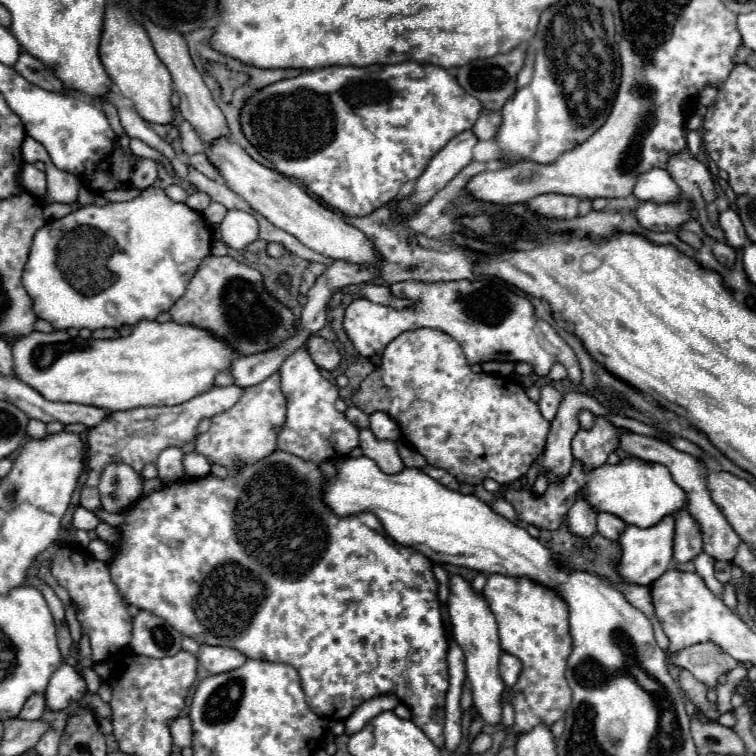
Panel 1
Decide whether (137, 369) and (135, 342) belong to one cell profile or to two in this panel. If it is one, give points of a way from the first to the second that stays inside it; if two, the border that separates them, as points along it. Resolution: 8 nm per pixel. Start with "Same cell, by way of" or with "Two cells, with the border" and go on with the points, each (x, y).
Same cell, by way of (149, 365)

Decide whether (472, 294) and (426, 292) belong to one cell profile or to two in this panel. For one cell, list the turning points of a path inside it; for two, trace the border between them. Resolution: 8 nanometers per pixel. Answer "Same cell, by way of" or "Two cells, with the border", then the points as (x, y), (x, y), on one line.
Same cell, by way of (451, 310)

